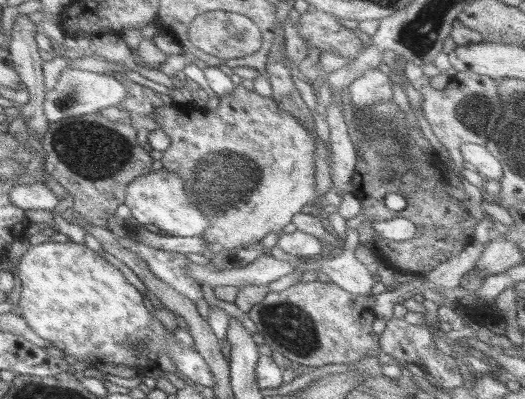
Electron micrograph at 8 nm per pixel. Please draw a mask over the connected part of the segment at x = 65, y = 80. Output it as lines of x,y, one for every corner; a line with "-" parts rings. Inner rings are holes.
66,67
63,68
55,86
46,90
42,108
51,123
64,117
81,117
90,113
99,114
102,109
120,104
126,93
125,85
111,74
100,74

